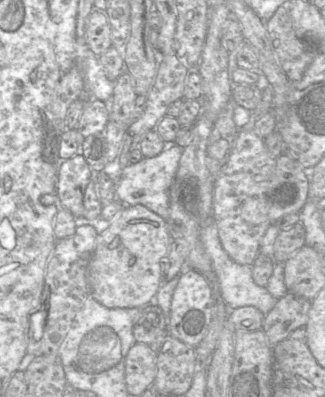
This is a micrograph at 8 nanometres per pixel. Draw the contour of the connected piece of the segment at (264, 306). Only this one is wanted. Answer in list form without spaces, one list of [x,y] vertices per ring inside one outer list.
[[[212,204],[212,217],[202,226],[200,231],[200,238],[202,244],[211,260],[212,267],[216,276],[216,281],[218,283],[218,291],[221,299],[226,303],[227,307],[232,310],[243,306],[253,306],[259,309],[264,315],[266,315],[276,304],[277,300],[274,298],[266,287],[261,287],[255,284],[252,278],[252,266],[243,265],[233,261],[229,255],[223,249],[219,236],[216,224],[213,218],[213,204]]]

